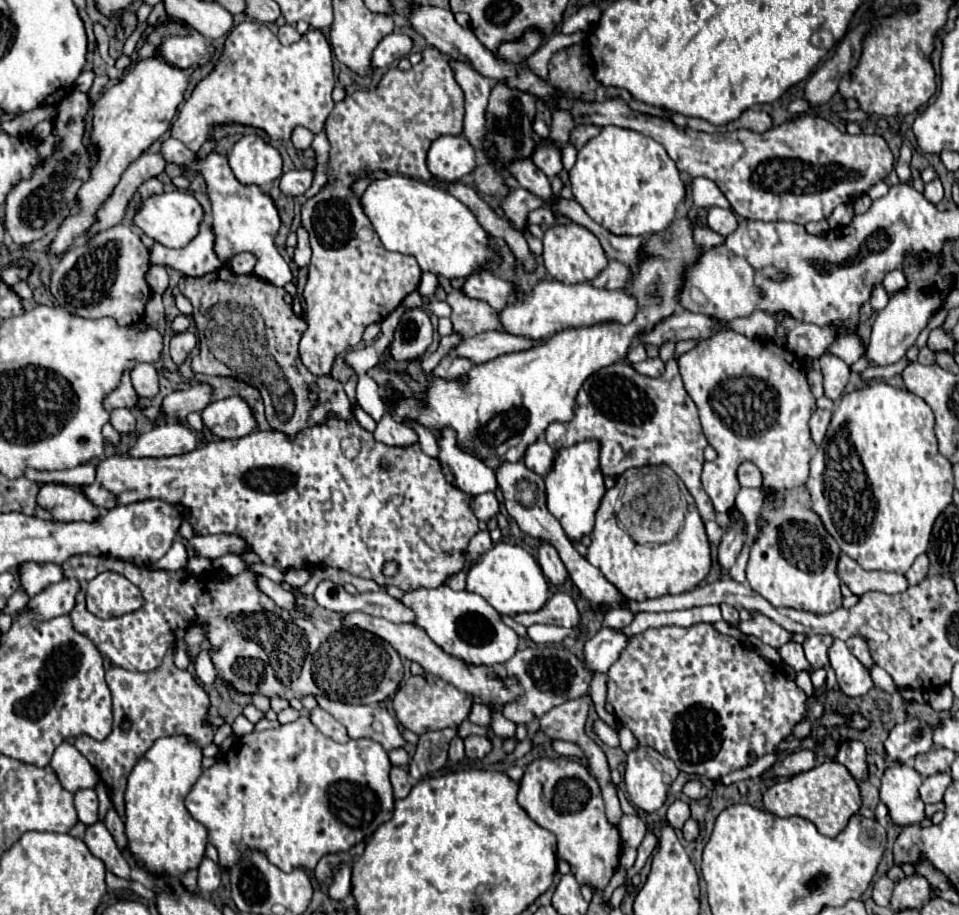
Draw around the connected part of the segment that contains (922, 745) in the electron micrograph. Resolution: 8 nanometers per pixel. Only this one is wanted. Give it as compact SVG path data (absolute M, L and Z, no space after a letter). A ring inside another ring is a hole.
M909 718L903 724L897 724L889 738L885 740L885 750L891 760L907 762L917 754L925 754L933 748L933 728L931 724Z

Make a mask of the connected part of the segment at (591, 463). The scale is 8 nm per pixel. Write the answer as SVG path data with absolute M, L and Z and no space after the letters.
M585 440L573 444L569 448L561 448L555 454L553 466L545 476L545 496L547 496L547 510L559 520L565 534L571 540L581 540L581 536L591 534L597 506L605 494L603 474L599 468L601 444L597 440Z

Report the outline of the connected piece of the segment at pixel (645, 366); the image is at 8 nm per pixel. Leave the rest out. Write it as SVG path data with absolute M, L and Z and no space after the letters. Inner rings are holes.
M647 358L647 360L643 360L643 362L633 364L633 368L635 368L639 374L643 374L643 376L659 376L659 374L663 374L665 364L663 364L661 358Z

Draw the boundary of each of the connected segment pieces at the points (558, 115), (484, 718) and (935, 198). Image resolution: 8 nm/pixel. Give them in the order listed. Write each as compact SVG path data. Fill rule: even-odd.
M560 110L555 113L552 112L551 114L553 122L551 124L549 137L558 143L568 142L569 134L576 126L571 115L566 110Z
M475 702L473 708L471 708L471 714L469 714L469 720L473 724L483 724L483 726L489 726L493 722L493 712L501 712L507 704L511 702Z
M939 178L931 180L925 184L925 198L931 202L931 204L939 204L943 200L943 184Z

